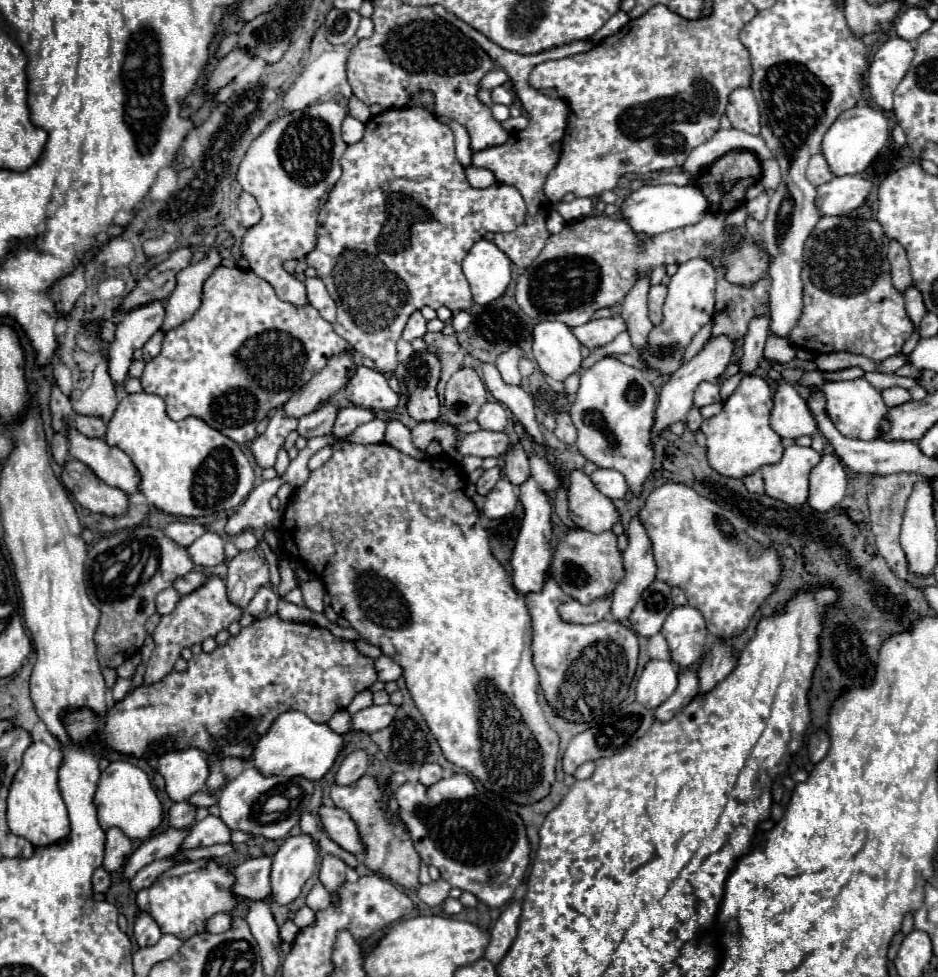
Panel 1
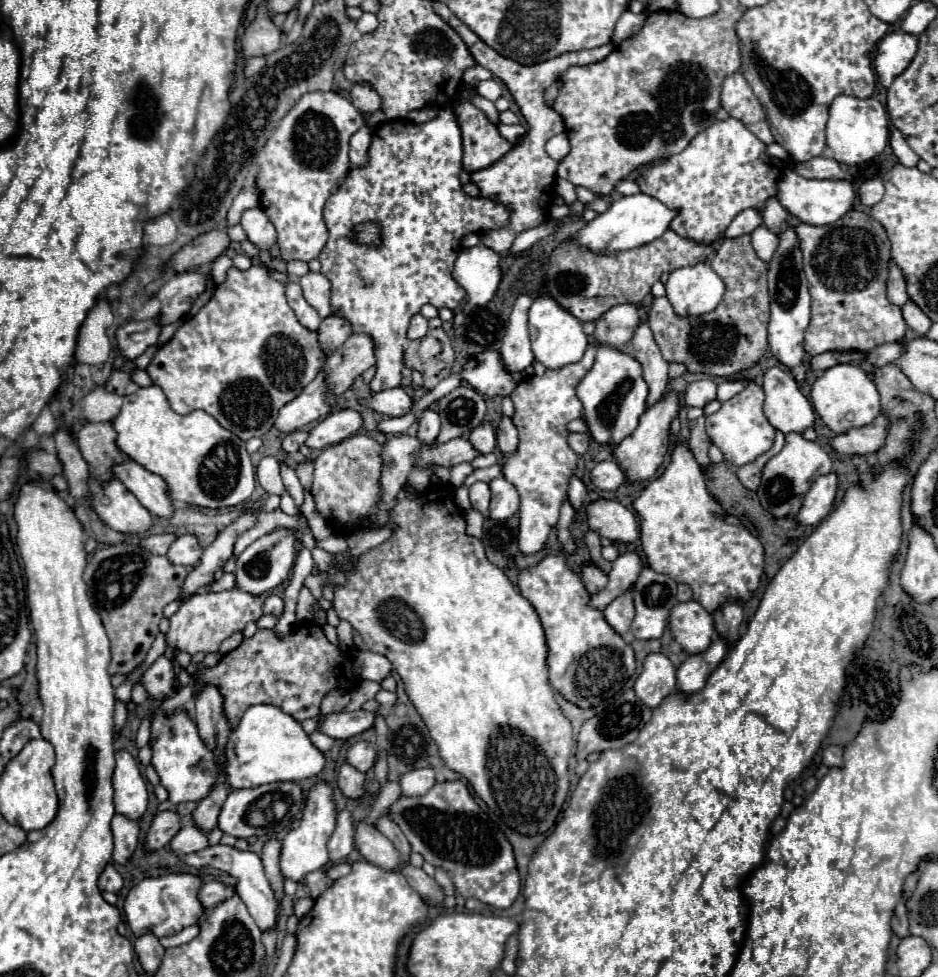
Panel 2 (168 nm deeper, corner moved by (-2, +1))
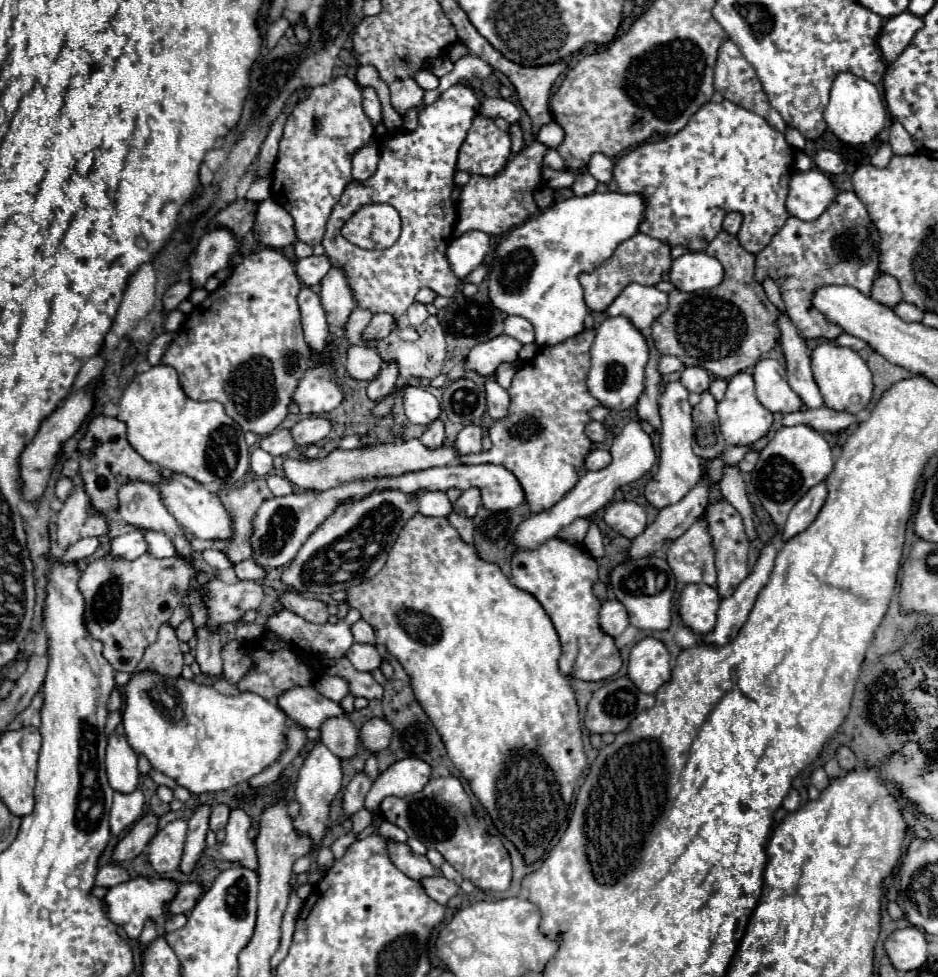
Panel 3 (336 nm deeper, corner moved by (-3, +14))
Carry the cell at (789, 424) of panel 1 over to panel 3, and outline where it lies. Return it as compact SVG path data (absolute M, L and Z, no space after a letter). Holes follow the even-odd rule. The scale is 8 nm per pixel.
M761 359L753 371L757 399L771 413L795 413L801 409L801 397L789 387L785 365L777 359Z

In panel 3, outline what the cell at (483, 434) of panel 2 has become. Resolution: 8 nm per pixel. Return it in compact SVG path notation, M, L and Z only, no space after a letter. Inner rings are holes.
M467 425L457 435L455 447L459 449L459 455L479 453L481 451L481 439L483 439L483 427L479 427L479 425Z

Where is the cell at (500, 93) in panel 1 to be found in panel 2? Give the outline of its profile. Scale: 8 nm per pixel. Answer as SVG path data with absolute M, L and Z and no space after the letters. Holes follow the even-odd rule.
M484 80L484 82L478 82L478 86L474 86L476 92L488 100L496 100L502 96L502 88L500 88L500 82L498 80Z

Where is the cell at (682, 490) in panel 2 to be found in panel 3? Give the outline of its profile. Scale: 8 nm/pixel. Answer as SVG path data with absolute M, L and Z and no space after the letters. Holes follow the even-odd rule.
M677 381L677 383L667 383L667 387L663 389L661 399L659 399L659 411L661 411L661 419L663 419L661 443L659 443L659 447L661 447L659 469L651 477L651 481L645 485L645 499L655 509L665 509L667 505L681 501L691 491L691 487L695 487L701 481L701 469L699 469L701 459L691 449L693 423L691 423L691 405L689 405L687 397L689 397L687 389L683 389L683 385Z

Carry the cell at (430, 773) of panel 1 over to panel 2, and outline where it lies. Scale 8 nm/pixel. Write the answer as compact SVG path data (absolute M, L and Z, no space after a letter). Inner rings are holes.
M420 768L420 770L410 770L406 774L402 774L402 778L398 780L402 794L400 796L408 796L408 798L416 798L426 794L432 786L434 786L434 770L432 768Z

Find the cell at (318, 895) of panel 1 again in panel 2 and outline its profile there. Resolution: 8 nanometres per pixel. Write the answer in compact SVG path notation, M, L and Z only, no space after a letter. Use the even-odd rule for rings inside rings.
M324 870L310 872L310 874L304 878L304 882L310 886L310 896L312 896L312 898L318 898L318 896L332 884L332 880L326 876Z

